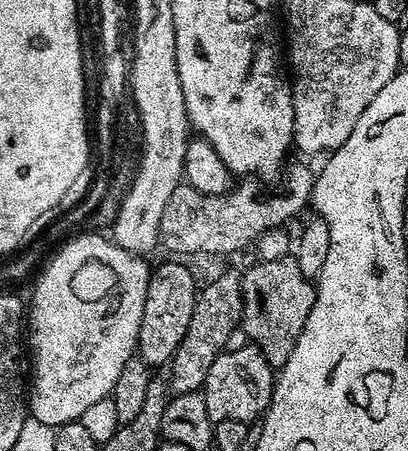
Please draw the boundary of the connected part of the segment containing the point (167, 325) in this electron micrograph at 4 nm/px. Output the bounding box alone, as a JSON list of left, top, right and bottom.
[138,265,197,367]

